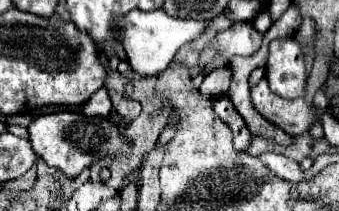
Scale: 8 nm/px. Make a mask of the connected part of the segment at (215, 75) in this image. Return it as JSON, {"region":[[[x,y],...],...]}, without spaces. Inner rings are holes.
{"region":[[[227,66],[213,69],[204,79],[200,91],[204,95],[218,98],[226,95],[232,80],[232,72]]]}

